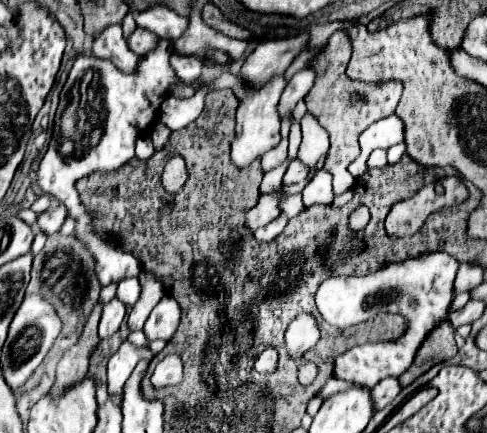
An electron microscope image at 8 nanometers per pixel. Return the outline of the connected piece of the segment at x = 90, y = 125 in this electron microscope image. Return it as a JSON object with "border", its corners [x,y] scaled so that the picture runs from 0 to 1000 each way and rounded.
{"border":[[[329,92],[320,115],[292,134],[283,171],[255,171],[238,152],[230,152],[230,143],[209,134],[160,129],[123,212],[123,245],[111,273],[115,286],[107,300],[99,346],[82,370],[74,420],[90,448],[111,453],[123,471],[136,476],[140,503],[156,508],[152,550],[164,554],[189,587],[197,605],[193,628],[205,661],[283,637],[290,612],[271,587],[251,582],[246,568],[238,568],[238,559],[189,536],[185,494],[164,471],[152,420],[197,393],[238,393],[275,360],[279,319],[304,305],[304,296],[316,286],[316,277],[324,273],[329,240],[345,222],[349,199],[361,189],[361,171],[349,152],[349,125],[353,102]]]}

